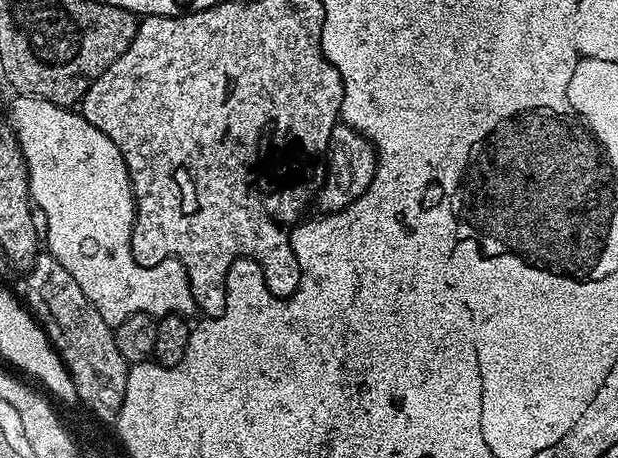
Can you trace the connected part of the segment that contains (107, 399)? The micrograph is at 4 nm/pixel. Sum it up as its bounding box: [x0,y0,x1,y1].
[25,252,130,421]

